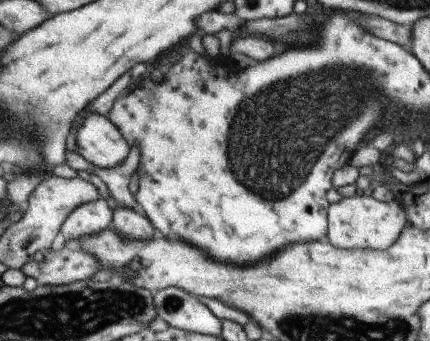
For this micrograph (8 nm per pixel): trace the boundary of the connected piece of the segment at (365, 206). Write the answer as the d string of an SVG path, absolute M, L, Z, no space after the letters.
M373 195L342 197L339 202L330 203L327 213L327 238L331 245L340 248L387 248L391 247L404 227L408 216L404 206L395 201L380 202Z

